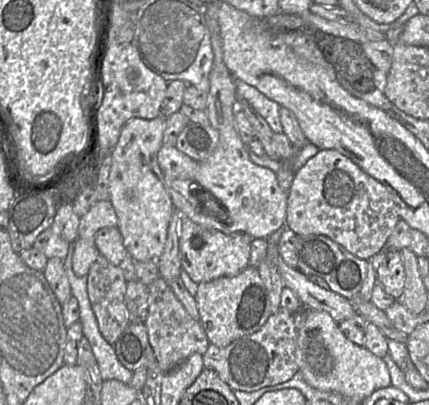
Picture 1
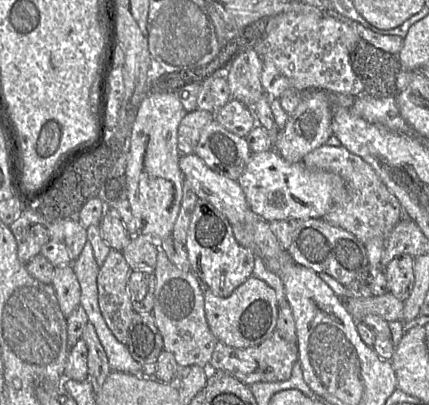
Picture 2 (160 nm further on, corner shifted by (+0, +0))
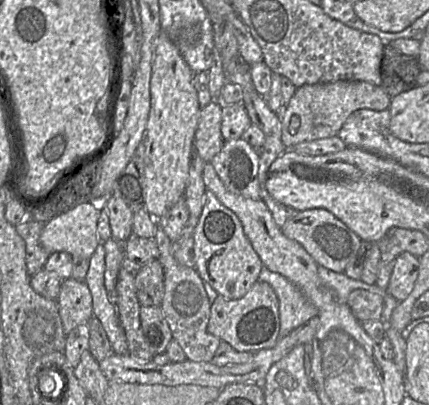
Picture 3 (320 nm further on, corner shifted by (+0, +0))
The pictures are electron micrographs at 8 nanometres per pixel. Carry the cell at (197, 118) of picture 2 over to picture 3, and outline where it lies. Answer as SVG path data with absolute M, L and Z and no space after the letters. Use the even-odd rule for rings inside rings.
M212 101L201 109L194 137L194 152L206 163L222 149L225 139L221 134L222 110L224 104Z

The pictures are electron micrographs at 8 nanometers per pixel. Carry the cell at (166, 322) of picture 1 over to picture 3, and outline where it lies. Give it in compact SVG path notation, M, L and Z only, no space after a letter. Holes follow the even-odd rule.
M160 225L157 226L154 240L158 247L158 260L164 272L164 294L160 308L171 330L172 338L183 349L186 360L211 362L221 340L207 330L211 303L204 289L203 280L194 267L186 267L176 261L173 256L173 243Z

